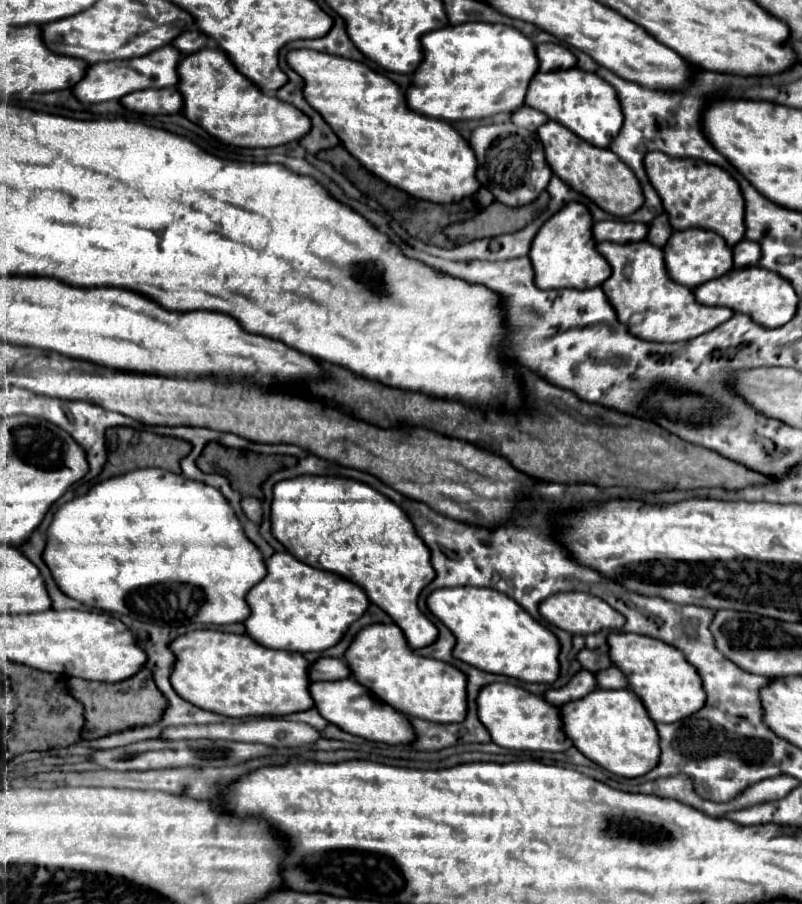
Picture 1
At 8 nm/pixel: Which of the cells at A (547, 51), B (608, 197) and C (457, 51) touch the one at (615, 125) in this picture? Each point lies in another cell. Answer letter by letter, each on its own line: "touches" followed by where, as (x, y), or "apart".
A: touches (557, 69)
B: touches (577, 134)
C: touches (528, 86)

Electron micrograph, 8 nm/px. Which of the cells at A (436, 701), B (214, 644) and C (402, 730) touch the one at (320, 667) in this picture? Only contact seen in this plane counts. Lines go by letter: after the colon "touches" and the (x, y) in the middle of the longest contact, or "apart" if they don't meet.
A: touches (347, 665)
B: touches (308, 672)
C: touches (330, 680)

